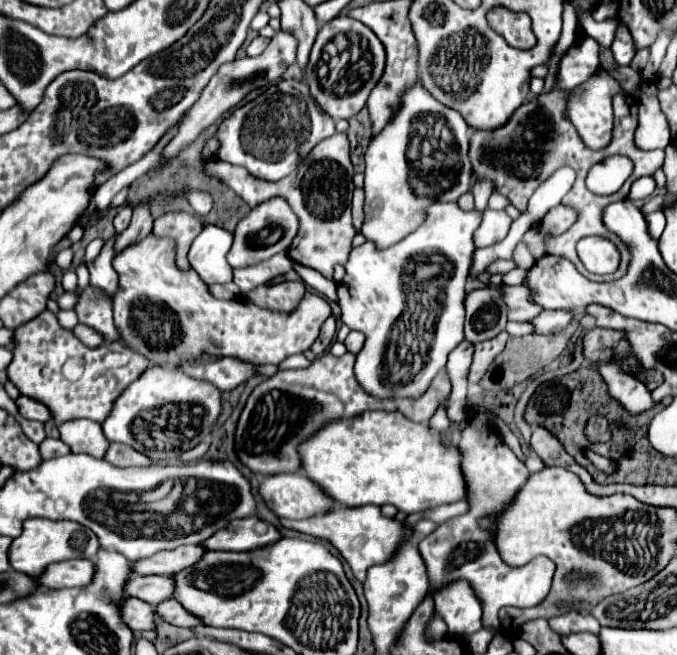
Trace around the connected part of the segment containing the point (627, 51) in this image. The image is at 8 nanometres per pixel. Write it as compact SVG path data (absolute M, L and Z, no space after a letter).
M617 17L617 31L615 31L611 51L619 65L629 65L631 59L635 57L635 45L633 45L631 33L629 33L627 25L623 21L619 21L619 17Z

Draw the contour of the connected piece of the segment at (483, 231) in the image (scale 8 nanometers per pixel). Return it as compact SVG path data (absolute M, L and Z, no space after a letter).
M485 209L483 221L475 231L475 247L489 247L503 241L509 233L509 227L511 227L511 219L505 211Z

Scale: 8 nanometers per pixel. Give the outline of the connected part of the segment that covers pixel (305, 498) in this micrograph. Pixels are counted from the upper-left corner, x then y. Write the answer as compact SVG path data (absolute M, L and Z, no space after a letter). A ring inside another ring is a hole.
M301 473L271 475L261 483L259 491L269 509L281 519L309 519L309 515L325 515L335 507L333 499Z

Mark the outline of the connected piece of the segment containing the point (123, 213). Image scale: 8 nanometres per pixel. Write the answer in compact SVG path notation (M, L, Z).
M125 205L125 207L117 213L117 217L115 217L115 229L117 229L117 233L121 233L121 231L127 229L127 225L129 225L129 221L131 221L131 215L133 215L133 207L131 207L131 205Z

